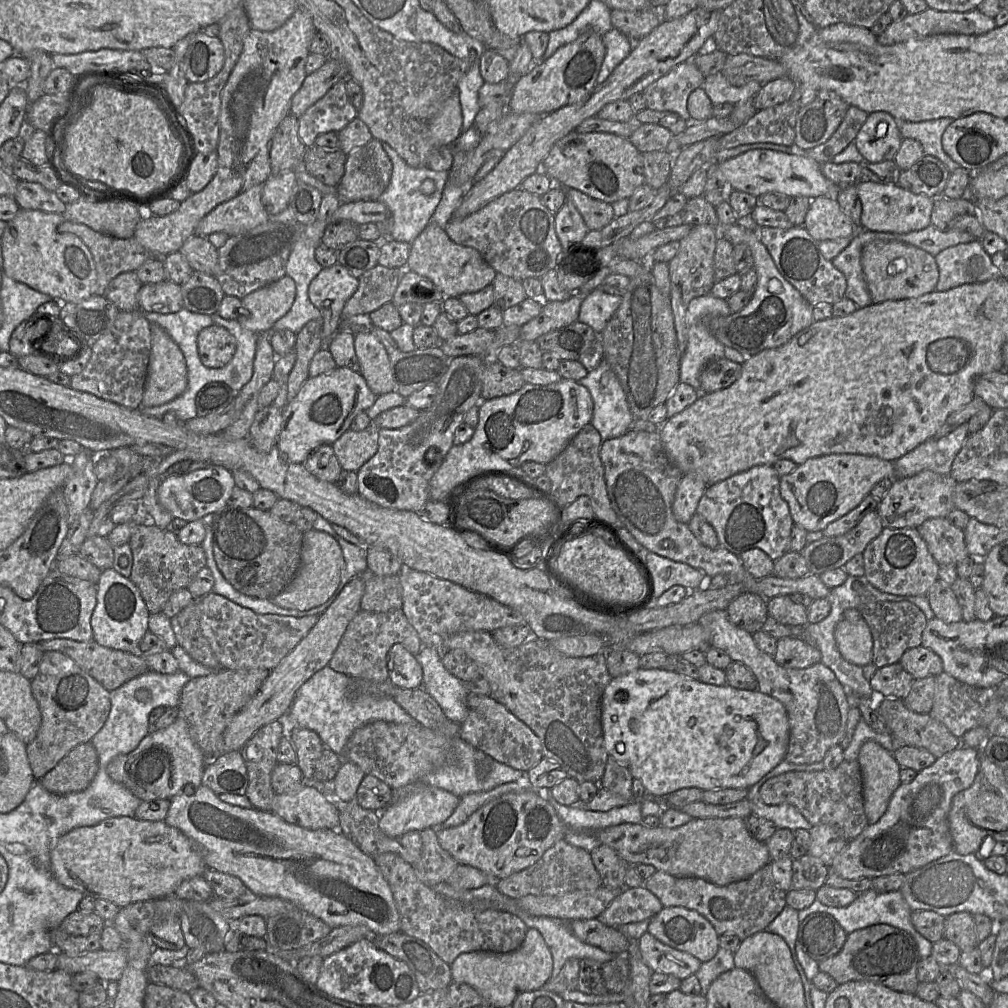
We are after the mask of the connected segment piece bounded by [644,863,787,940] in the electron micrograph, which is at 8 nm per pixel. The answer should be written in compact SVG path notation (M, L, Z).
M770 863L747 879L719 886L697 877L677 877L656 871L644 881L644 886L661 901L664 907L679 906L695 910L714 927L717 934L736 935L744 940L767 929L787 905L786 892L773 881Z

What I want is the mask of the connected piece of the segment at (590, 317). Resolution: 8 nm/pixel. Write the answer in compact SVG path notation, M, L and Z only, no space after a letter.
M595 289L583 300L578 321L589 325L599 335L617 311L621 302L621 296L611 295L601 289Z

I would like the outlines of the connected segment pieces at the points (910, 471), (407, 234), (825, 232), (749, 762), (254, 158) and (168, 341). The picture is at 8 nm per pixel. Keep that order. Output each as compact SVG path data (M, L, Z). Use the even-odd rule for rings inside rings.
M963 423L946 436L925 441L893 461L895 476L911 477L923 470L949 475L953 460L968 435L968 424Z
M386 142L380 143L392 162L390 183L377 200L385 204L390 211L387 238L411 244L431 222L432 216L442 197L444 187L450 183L449 171L434 171L428 167L413 168L390 145ZM426 179L431 179L435 183L433 194L426 195L420 191L420 186Z
M827 195L811 199L803 224L817 242L852 236L856 226L841 209L837 199Z
M639 668L627 675L612 678L606 686L602 696L602 730L604 746L607 753L620 765L627 767L634 779L643 784L649 798L665 802L665 798L683 788L699 788L702 791L745 788L749 789L756 784L763 776L781 763L787 752L789 742L789 721L784 705L777 699L757 691L737 689L728 684L716 686L706 684L700 680L693 680L678 672L669 672L660 669Z
M299 7L296 10L296 12L292 15L292 17L280 28L272 32L264 32L256 29L251 29L250 32L247 34L247 36L244 39L243 51L233 71L231 72L226 85L224 86L221 92L220 133L219 133L218 146L216 149L218 153L218 169L216 174L203 190L191 194L185 201L181 202L180 207L177 210L175 210L174 212L168 215L164 215L164 216L153 215L151 217L141 219L135 228L133 236L140 244L142 244L148 250L150 250L153 253L154 257L164 258L170 253L180 251L184 242L195 234L198 223L208 213L210 213L216 206L236 197L237 195L248 190L252 186L263 185L265 181L272 175L272 167L270 164L270 156L269 156L270 144L279 124L286 116L290 114L292 97L300 89L305 77L307 76L307 73L305 71L306 60L308 55L310 54L310 43L316 33L317 33L317 30L314 26L311 15L307 11Z
M151 324L151 352L142 407L168 403L186 388L187 366L181 349L164 328Z

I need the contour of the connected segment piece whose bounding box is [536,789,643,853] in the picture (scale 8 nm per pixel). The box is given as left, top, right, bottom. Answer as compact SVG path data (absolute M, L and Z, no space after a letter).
M549 789L536 791L554 807L563 822L566 829L565 841L589 853L601 844L594 834L597 831L620 824L641 824L643 821L642 802L631 802L606 812L600 812L583 809L581 804L584 803L579 802L573 806L559 804L551 796Z

